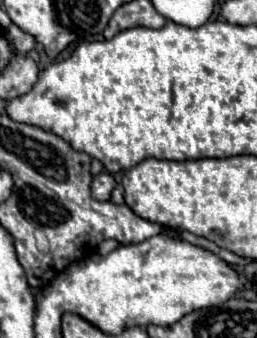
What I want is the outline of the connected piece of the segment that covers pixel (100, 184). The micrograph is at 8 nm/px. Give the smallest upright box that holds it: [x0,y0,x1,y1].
[92,172,116,202]

